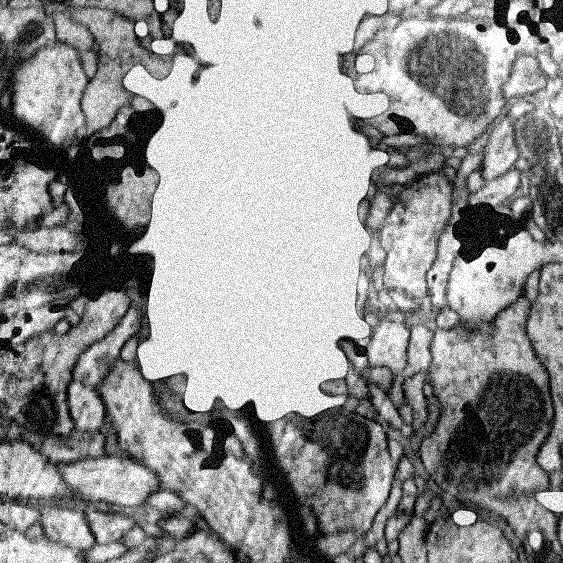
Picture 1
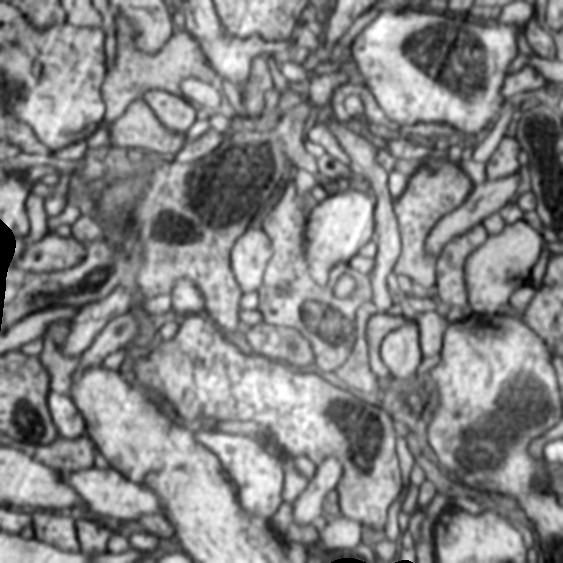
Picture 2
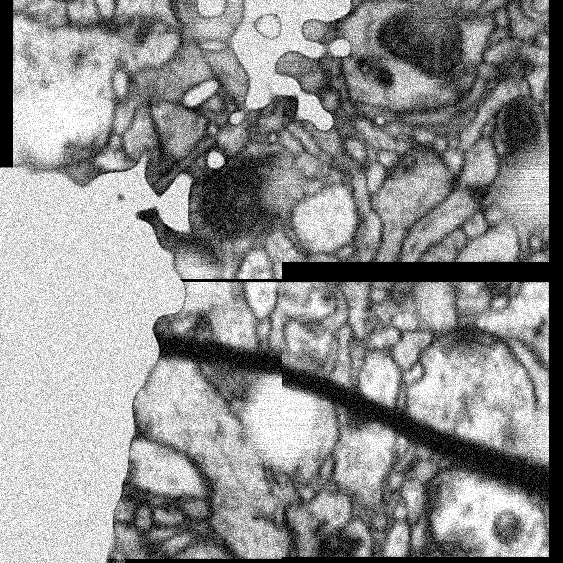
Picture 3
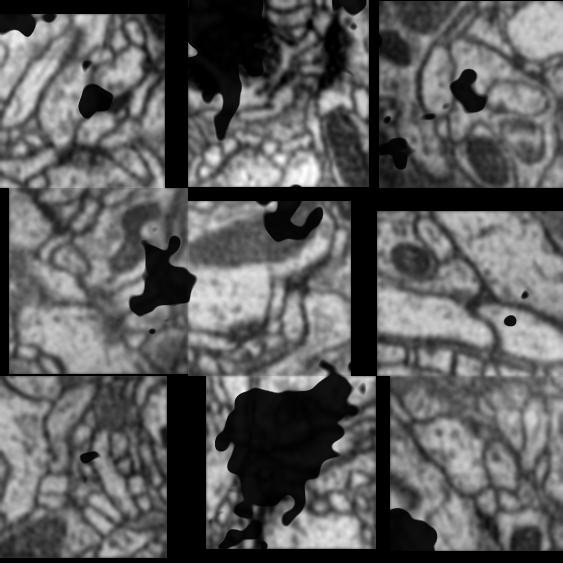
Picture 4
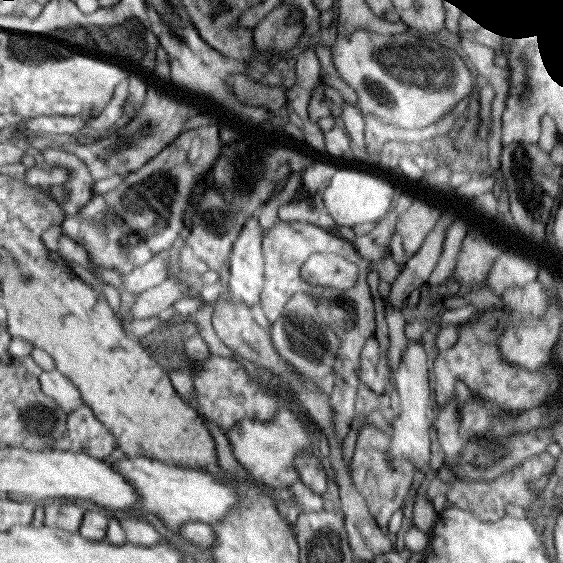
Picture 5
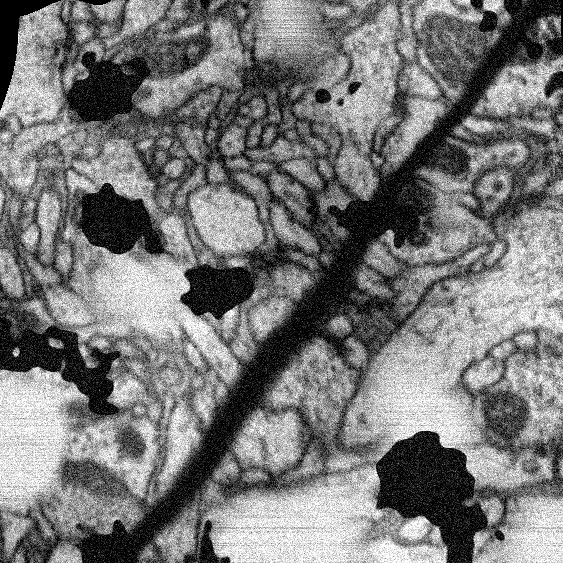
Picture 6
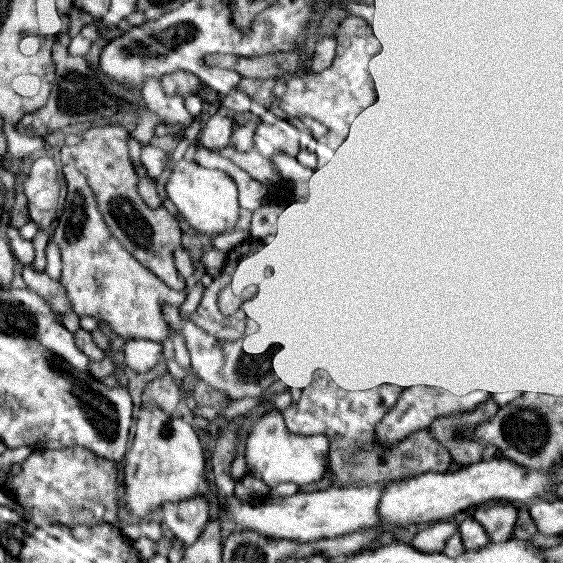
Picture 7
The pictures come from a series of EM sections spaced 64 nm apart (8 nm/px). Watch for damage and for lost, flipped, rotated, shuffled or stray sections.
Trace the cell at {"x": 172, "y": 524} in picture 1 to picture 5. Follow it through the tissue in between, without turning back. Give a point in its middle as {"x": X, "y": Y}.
{"x": 138, "y": 533}

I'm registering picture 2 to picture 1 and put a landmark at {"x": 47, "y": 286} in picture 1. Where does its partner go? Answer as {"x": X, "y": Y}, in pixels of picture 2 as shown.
{"x": 25, "y": 303}

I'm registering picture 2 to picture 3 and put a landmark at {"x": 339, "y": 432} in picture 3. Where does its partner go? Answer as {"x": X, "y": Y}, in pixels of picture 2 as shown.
{"x": 345, "y": 463}

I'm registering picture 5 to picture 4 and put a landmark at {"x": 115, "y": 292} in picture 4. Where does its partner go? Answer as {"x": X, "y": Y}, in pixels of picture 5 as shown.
{"x": 112, "y": 281}

